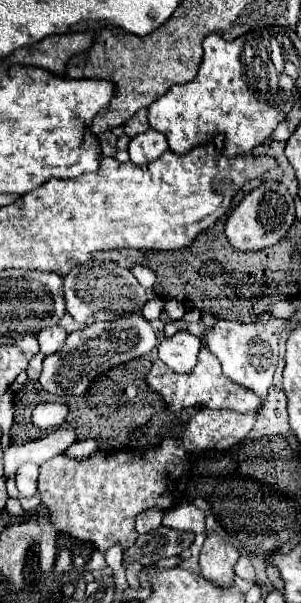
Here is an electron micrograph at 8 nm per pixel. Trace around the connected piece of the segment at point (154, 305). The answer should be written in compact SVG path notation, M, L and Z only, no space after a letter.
M161 298L149 300L149 302L143 306L143 316L145 316L149 322L157 320L157 318L161 316L161 312L163 312L163 300L161 300Z

